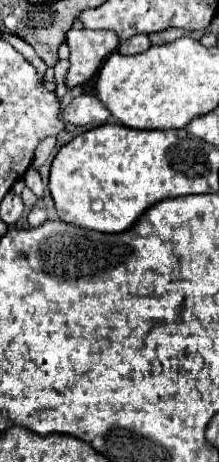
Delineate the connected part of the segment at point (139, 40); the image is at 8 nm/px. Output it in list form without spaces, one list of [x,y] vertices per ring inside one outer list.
[[[136,34],[136,36],[120,42],[118,52],[120,54],[138,54],[138,52],[144,52],[148,48],[150,48],[150,38],[146,34]]]

